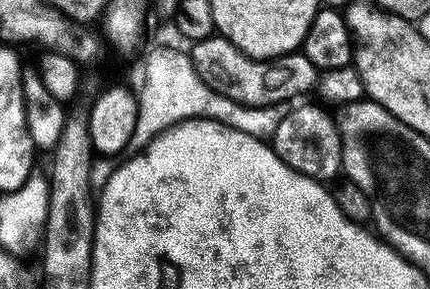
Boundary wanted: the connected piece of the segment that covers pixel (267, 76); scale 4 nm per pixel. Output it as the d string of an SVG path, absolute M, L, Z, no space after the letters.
M220 36L204 38L192 43L188 55L191 70L195 75L196 81L200 82L206 90L219 92L223 96L227 96L244 106L280 106L292 103L294 100L297 100L292 100L292 98L297 98L300 94L307 93L308 90L310 93L316 87L319 77L315 64L311 64L311 60L307 60L304 52L294 52L292 54L285 54L281 58L270 58L268 60L252 58L243 53L239 48L235 48L235 44L231 44L231 40Z

